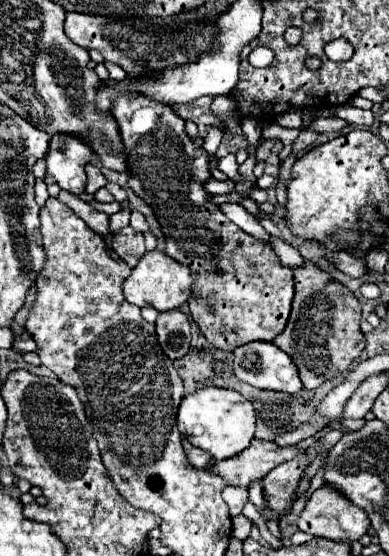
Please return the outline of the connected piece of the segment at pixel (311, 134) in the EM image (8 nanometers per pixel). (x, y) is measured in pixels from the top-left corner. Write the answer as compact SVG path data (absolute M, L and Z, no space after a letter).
M302 130L300 132L300 136L296 138L296 142L294 142L294 148L292 148L292 152L302 152L304 148L308 148L310 144L314 144L316 142L316 138L320 136L320 132L316 132L316 130Z

